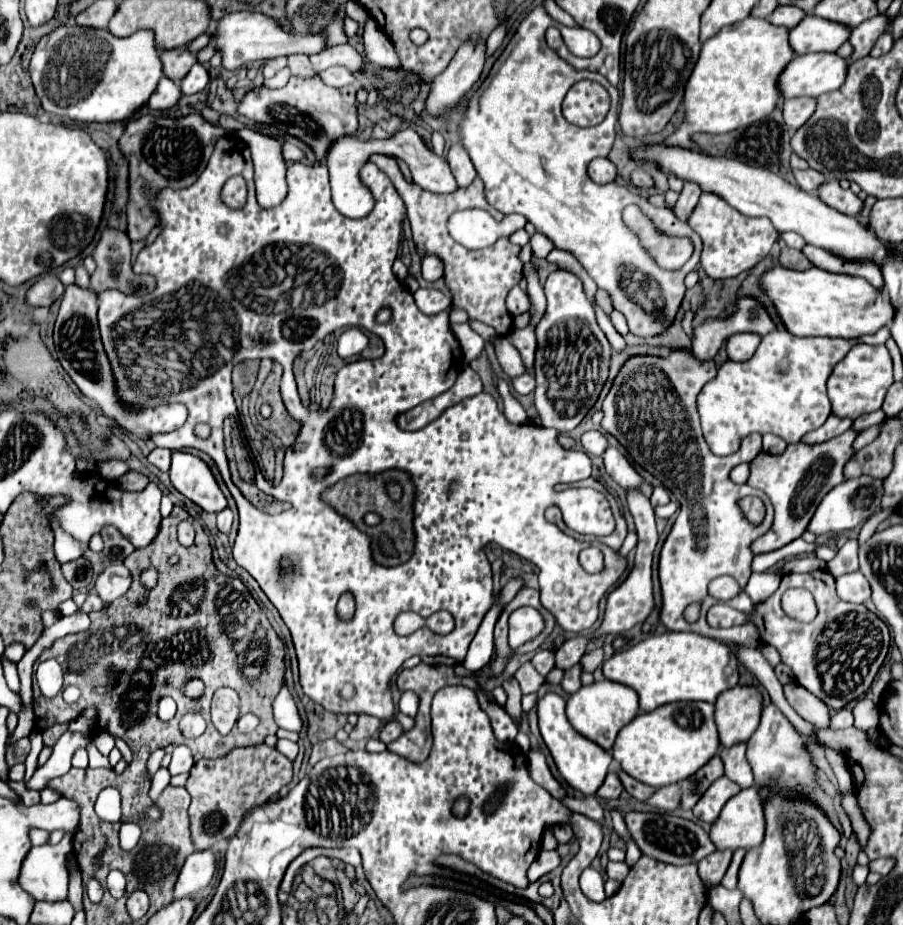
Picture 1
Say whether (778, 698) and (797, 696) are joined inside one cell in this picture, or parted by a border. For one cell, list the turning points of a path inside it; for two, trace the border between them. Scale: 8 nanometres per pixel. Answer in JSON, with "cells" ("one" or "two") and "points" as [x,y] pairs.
{"cells":"two","points":[[783,685],[784,694],[789,705],[805,721],[808,721],[816,728]]}

